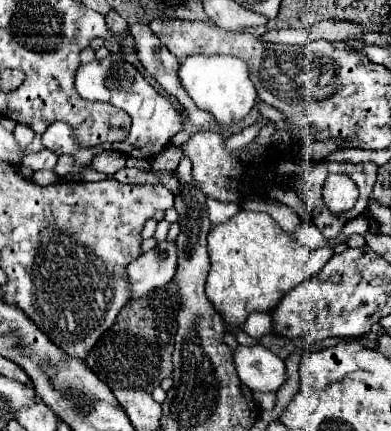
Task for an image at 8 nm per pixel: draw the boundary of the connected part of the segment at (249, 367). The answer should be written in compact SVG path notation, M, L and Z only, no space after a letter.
M237 346L233 350L237 374L245 386L261 392L277 392L285 382L285 362L265 346Z

